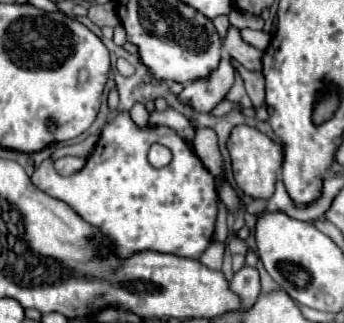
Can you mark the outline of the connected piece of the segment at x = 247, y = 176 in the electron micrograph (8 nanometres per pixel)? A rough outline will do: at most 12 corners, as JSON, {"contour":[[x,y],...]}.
{"contour":[[242,124],[228,140],[246,196],[274,194],[282,144]]}

